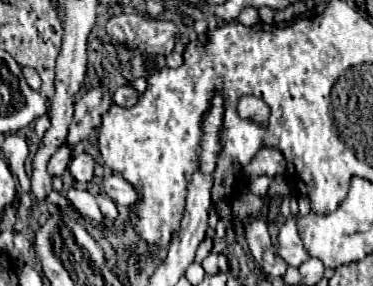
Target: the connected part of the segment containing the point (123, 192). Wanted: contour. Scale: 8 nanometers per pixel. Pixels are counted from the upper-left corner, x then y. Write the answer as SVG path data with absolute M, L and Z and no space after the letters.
M105 173L105 177L101 179L101 191L123 207L129 207L137 201L137 191L117 173Z

